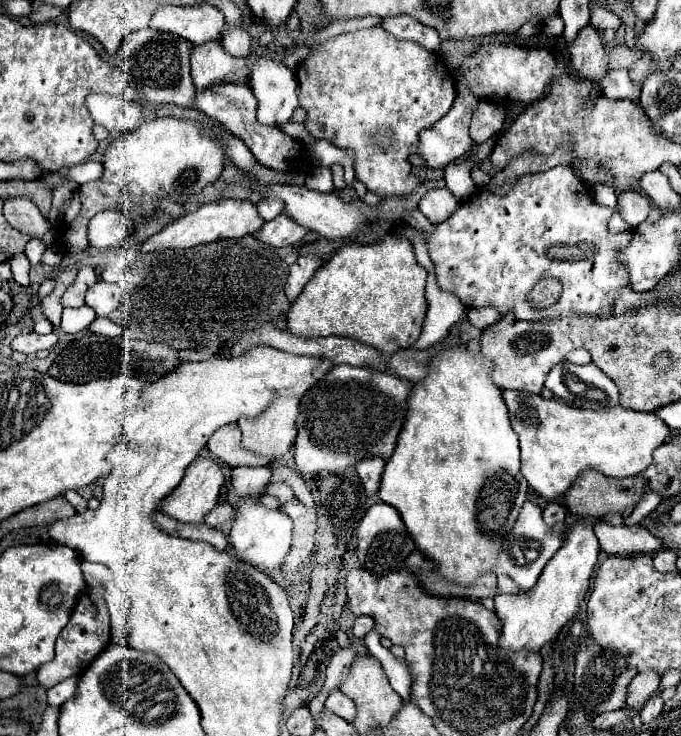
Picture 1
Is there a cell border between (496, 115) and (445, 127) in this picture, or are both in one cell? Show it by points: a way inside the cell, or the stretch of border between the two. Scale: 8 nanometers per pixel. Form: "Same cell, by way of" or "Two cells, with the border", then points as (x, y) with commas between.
Two cells, with the border (476, 144), (473, 141), (473, 139), (471, 139), (469, 131), (473, 113), (475, 112), (475, 109), (477, 109), (477, 105), (479, 105), (480, 100)

